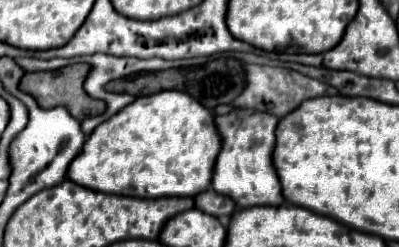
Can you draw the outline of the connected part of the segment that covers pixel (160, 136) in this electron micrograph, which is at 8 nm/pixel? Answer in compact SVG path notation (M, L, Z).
M166 90L146 98L138 98L138 102L132 102L130 106L122 108L118 116L112 116L110 120L102 122L90 134L78 158L70 164L68 178L108 194L126 194L138 198L196 196L210 188L220 150L222 150L222 136L216 128L214 114L206 110L190 94Z

